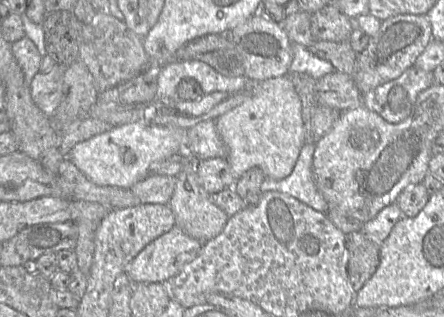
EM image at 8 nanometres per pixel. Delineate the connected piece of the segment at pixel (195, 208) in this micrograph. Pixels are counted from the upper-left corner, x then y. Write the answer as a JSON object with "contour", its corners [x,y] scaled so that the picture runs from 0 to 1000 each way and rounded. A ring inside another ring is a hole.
{"contour":[[[421,464],[412,492],[412,527],[396,558],[394,603],[378,640],[394,681],[394,710],[408,719],[426,744],[464,767],[486,744],[509,713],[516,681],[480,634],[448,568],[446,527],[450,508]]]}

